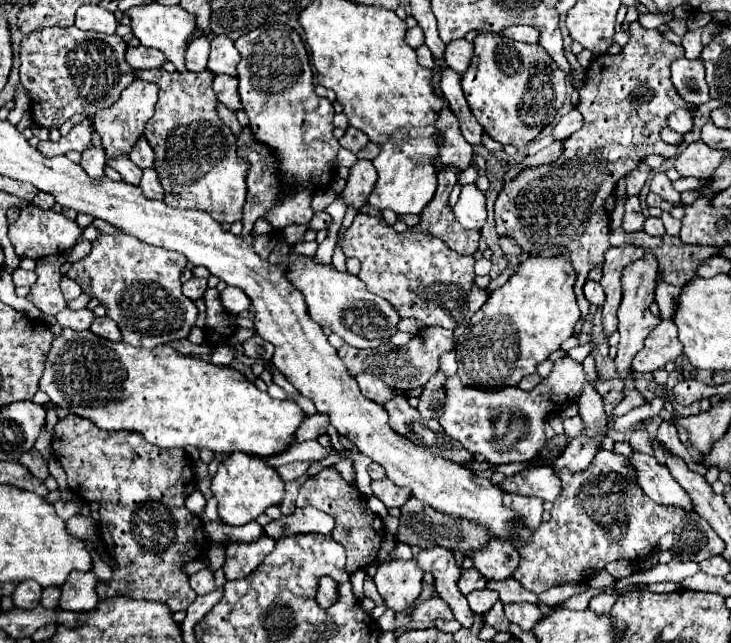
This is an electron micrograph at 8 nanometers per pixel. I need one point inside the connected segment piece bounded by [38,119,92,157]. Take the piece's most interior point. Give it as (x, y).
(79, 138)

